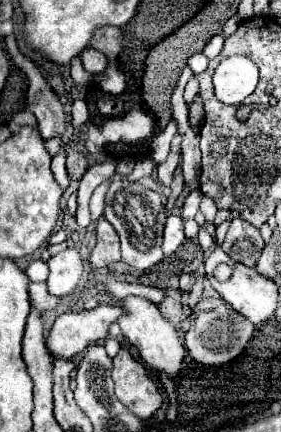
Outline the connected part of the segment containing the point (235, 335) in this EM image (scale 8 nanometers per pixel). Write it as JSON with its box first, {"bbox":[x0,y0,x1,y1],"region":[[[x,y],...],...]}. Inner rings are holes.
{"bbox":[184,298,254,366],"region":[[[202,298],[192,308],[190,330],[186,332],[184,340],[186,340],[188,354],[196,362],[200,362],[204,366],[220,366],[220,364],[234,360],[236,356],[240,356],[240,352],[246,348],[252,332],[254,332],[254,324],[250,320],[246,320],[242,314],[234,312],[234,308],[230,308],[230,304],[226,300]]]}

